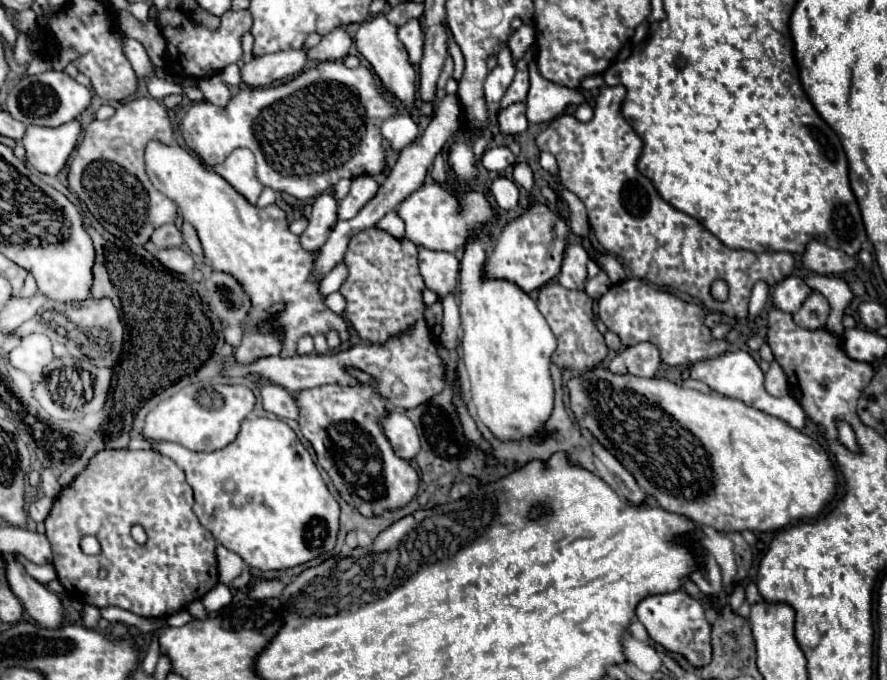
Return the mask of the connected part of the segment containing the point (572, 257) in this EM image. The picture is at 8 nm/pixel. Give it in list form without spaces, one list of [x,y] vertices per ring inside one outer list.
[[[567,243],[557,281],[567,289],[583,289],[587,281],[587,269],[585,269],[587,261],[589,261],[589,255],[579,243]]]

